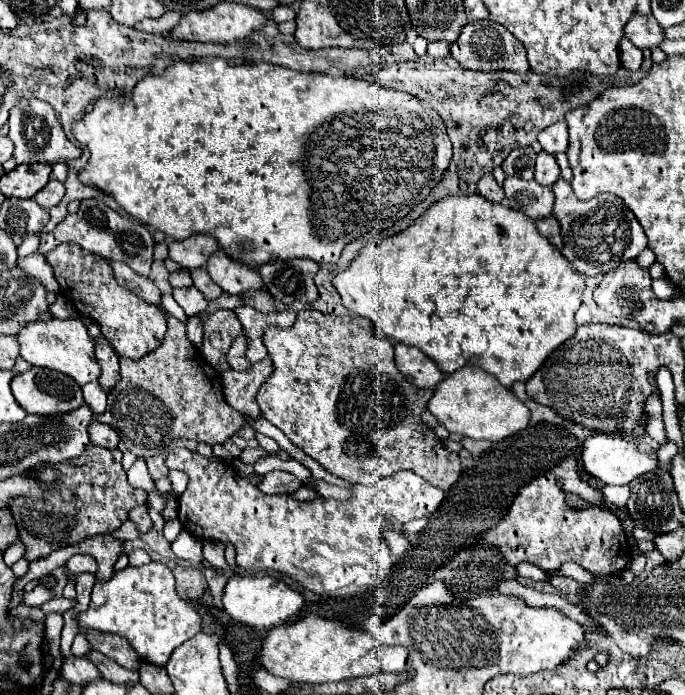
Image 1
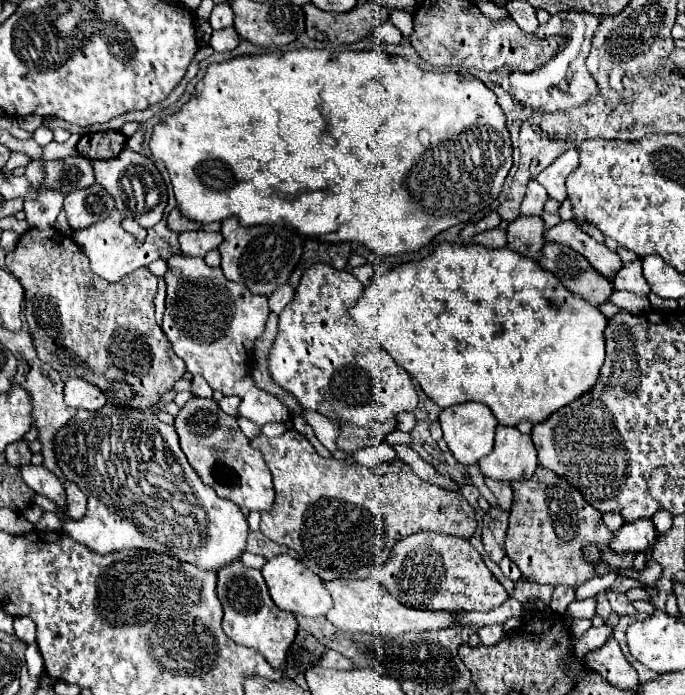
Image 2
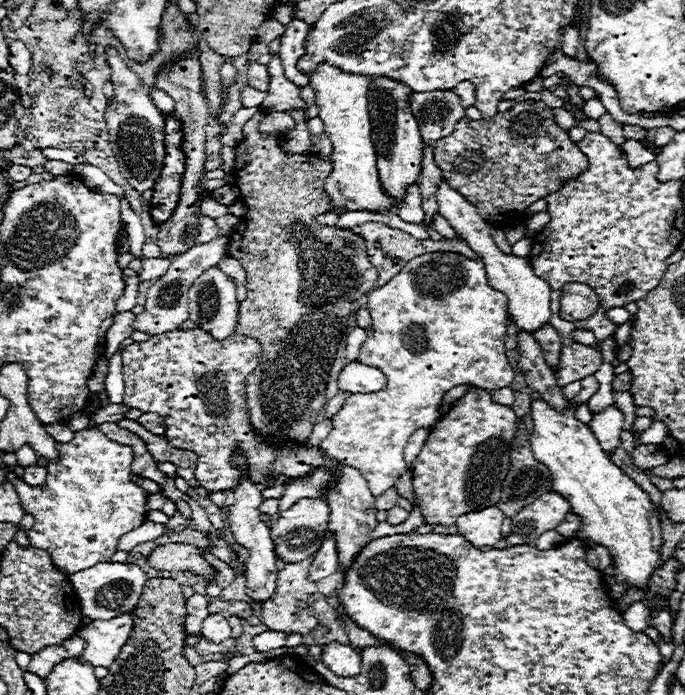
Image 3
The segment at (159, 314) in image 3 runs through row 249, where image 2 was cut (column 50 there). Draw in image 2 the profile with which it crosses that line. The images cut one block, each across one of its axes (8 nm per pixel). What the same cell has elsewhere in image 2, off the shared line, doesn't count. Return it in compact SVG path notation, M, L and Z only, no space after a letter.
M40 190L38 200L26 202L24 212L26 212L26 222L30 228L52 228L56 224L56 216L62 208L64 196L56 190Z

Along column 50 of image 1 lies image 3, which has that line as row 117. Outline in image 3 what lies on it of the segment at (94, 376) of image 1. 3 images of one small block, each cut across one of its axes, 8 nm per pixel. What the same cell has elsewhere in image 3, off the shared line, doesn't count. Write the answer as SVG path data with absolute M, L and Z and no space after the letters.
M320 62L312 72L312 88L316 92L314 104L320 108L320 120L332 142L332 174L326 178L324 188L332 196L334 208L346 204L346 210L388 210L392 198L388 198L378 180L376 150L370 138L370 116L368 116L368 86L372 78L364 74L348 74L338 66Z

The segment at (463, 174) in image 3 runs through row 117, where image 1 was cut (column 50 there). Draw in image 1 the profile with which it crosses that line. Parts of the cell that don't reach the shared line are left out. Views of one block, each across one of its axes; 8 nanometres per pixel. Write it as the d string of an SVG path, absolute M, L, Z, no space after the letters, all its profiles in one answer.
M92 444L82 456L60 462L54 468L60 470L58 482L62 488L58 492L48 492L48 486L42 484L46 500L16 498L10 502L10 512L18 526L18 536L26 546L24 558L30 562L48 556L60 546L70 546L72 542L78 544L82 538L112 534L122 526L132 508L146 504L146 492L128 484L120 450Z

